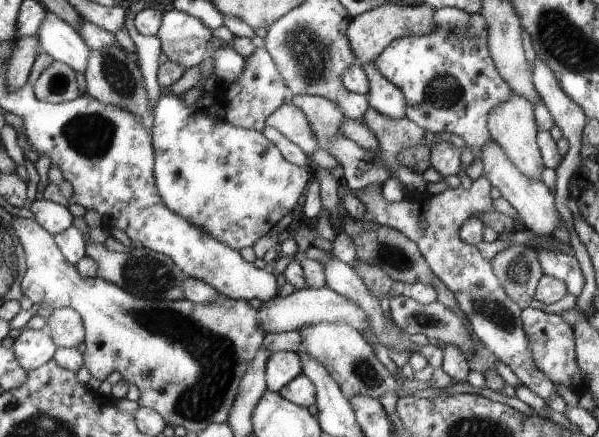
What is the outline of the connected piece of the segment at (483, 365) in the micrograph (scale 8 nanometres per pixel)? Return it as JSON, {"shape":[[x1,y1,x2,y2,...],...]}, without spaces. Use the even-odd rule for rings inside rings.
{"shape":[[404,294,391,298,390,312,392,321,406,334,425,334,429,340,438,340,445,344,454,344,468,358,470,367,484,374,485,370,493,367,495,370,496,356,487,350,487,347,477,339,470,330,470,324,465,324,457,314,451,312,439,300,422,305]]}

